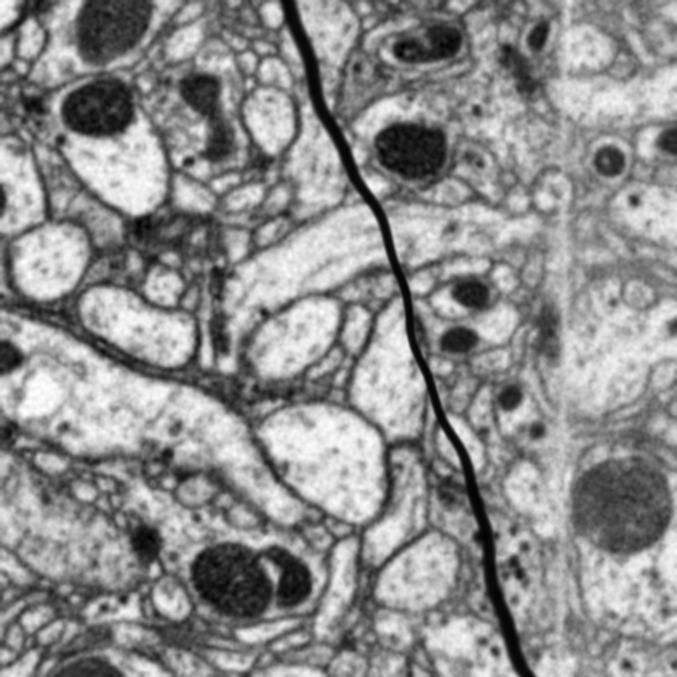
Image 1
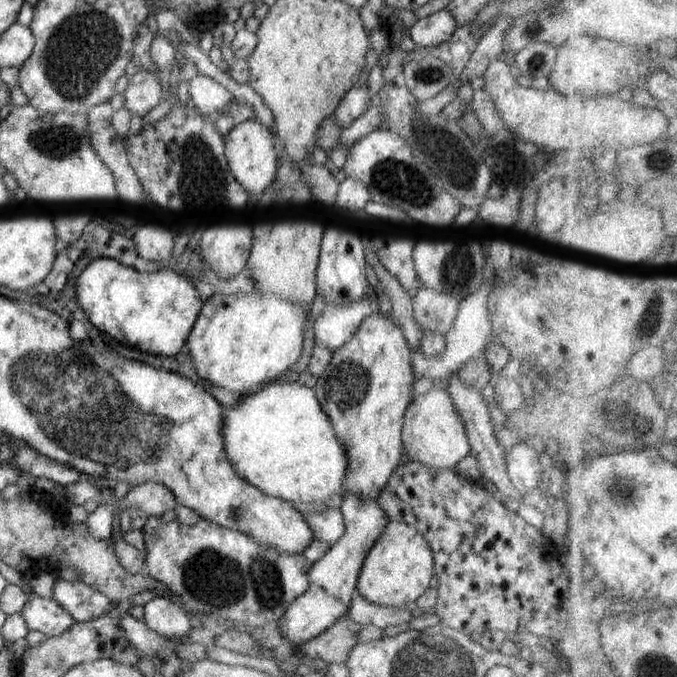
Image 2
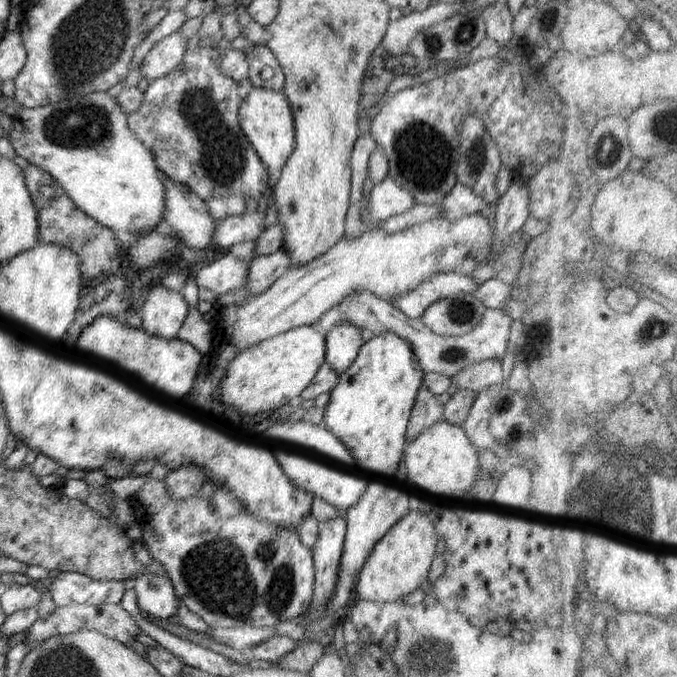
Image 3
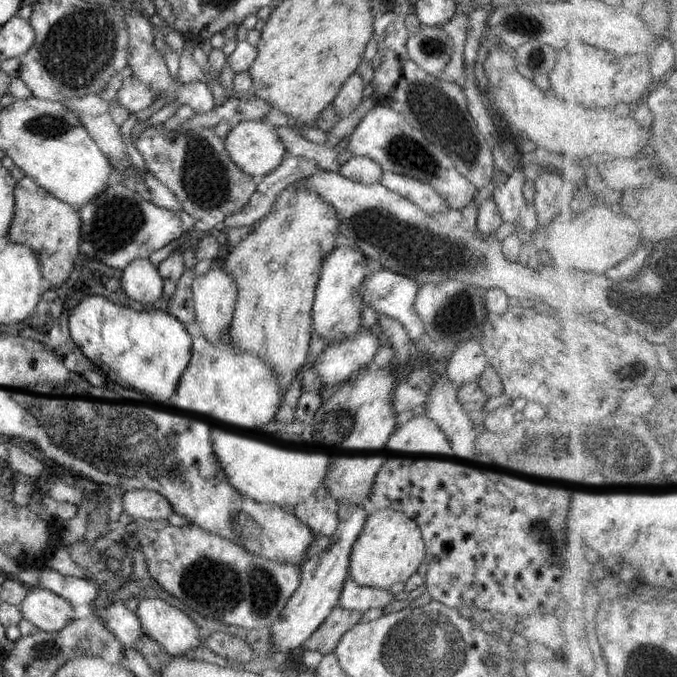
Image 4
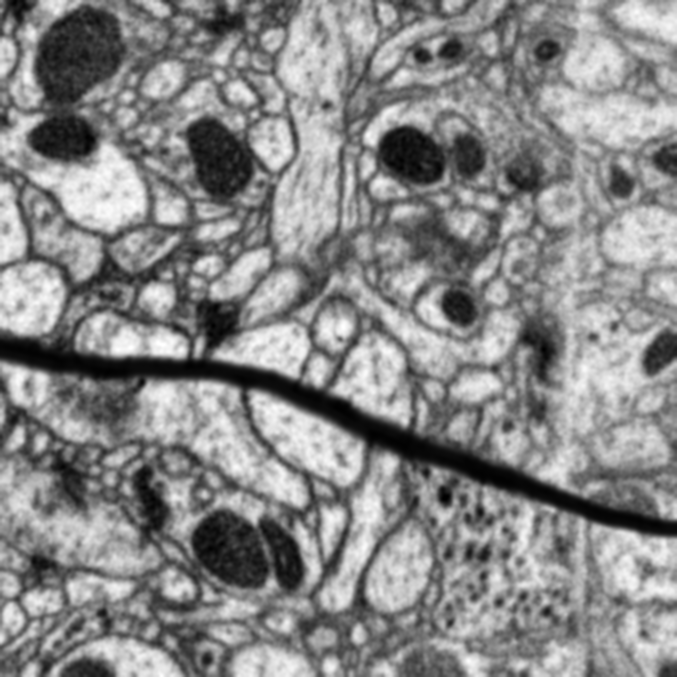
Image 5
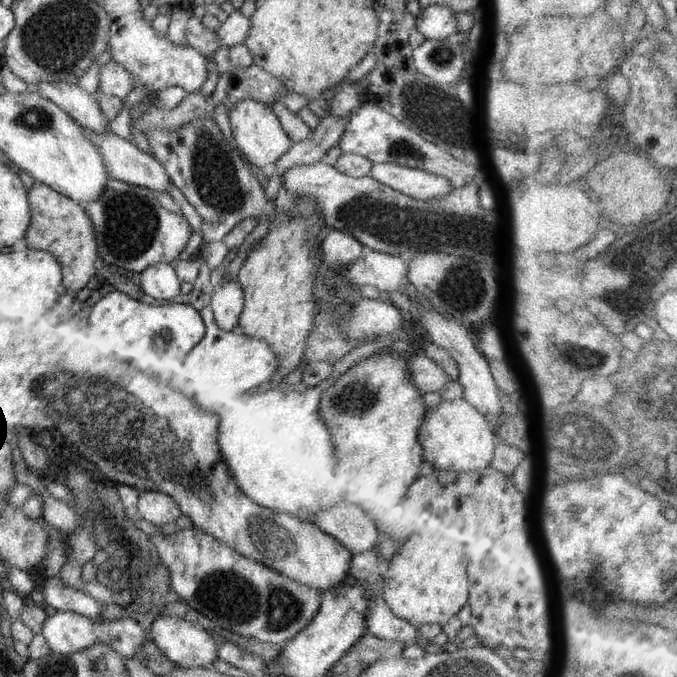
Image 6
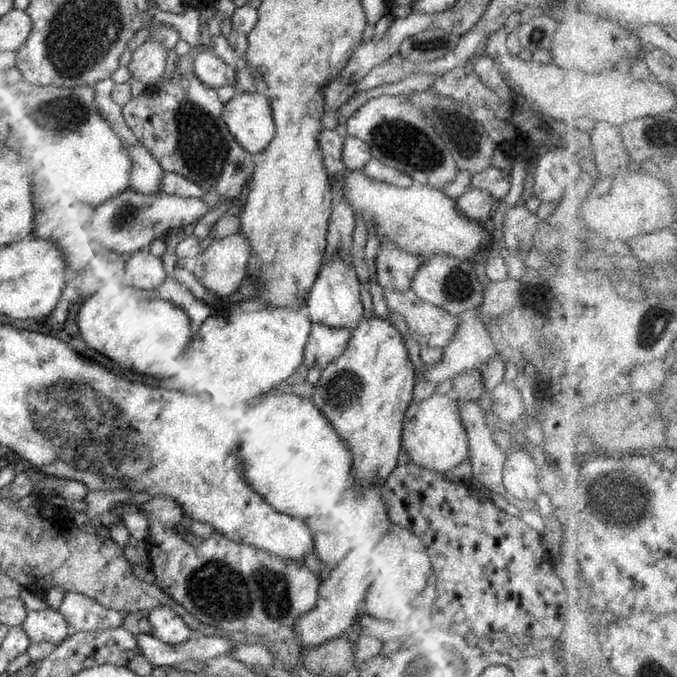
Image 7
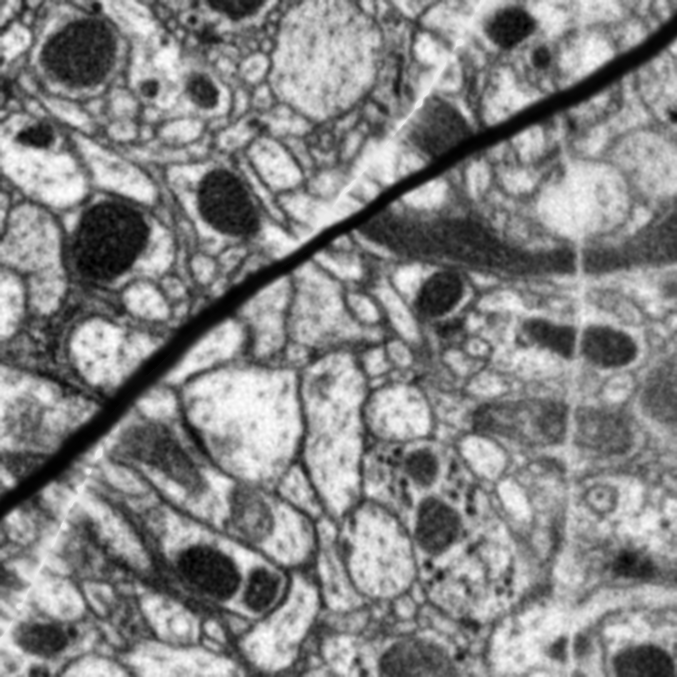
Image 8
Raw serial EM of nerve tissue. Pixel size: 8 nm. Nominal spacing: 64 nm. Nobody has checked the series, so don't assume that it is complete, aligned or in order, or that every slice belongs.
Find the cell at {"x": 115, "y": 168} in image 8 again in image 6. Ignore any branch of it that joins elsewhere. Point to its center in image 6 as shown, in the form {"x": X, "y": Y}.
{"x": 124, "y": 160}

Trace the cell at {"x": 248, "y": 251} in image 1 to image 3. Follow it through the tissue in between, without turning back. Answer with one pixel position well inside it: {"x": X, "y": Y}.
{"x": 224, "y": 273}

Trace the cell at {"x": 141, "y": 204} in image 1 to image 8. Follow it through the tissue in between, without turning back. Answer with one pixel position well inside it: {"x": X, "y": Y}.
{"x": 33, "y": 155}

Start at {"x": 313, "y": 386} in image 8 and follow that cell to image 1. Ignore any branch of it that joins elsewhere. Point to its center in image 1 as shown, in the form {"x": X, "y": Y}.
{"x": 388, "y": 385}

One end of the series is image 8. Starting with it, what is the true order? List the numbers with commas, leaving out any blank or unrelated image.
8, 6, 4, 2, 7, 5, 3, 1

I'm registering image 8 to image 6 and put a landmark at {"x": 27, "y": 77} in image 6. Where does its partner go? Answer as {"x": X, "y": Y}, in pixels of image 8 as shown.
{"x": 45, "y": 96}

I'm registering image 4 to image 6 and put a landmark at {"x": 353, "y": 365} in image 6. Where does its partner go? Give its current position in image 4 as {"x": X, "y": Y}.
{"x": 332, "y": 399}

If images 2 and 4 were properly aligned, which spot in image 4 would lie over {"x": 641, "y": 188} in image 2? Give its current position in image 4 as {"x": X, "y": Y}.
{"x": 630, "y": 196}

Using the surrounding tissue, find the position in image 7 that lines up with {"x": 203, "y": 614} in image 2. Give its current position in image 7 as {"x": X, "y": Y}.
{"x": 206, "y": 628}

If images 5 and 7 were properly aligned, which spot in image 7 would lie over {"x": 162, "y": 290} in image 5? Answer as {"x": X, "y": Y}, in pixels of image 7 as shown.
{"x": 151, "y": 267}

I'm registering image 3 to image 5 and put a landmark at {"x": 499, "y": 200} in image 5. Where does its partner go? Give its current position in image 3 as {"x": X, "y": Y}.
{"x": 495, "y": 199}

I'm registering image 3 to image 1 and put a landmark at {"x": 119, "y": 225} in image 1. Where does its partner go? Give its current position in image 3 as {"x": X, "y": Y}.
{"x": 118, "y": 245}

